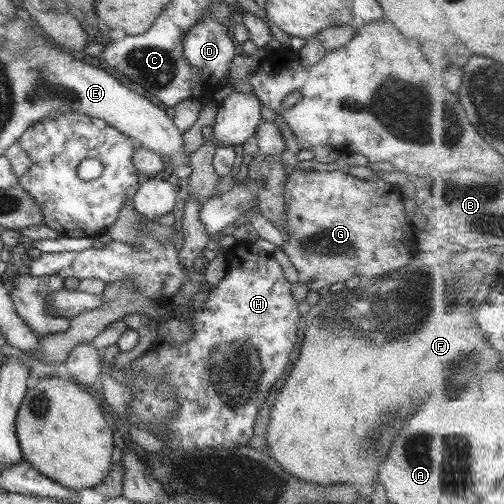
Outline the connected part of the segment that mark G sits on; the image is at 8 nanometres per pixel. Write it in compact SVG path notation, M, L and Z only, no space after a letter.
M295 167L293 172L288 175L287 181L283 187L283 202L285 205L284 210L284 228L281 230L284 233L285 241L282 242L280 249L285 253L293 268L297 271L297 280L302 282L308 290L317 291L323 286L330 286L334 282L345 282L351 276L358 276L360 280L372 279L373 277L384 275L386 272L394 271L409 265L419 254L424 253L425 243L420 237L418 223L414 217L413 212L408 211L403 203L402 197L399 198L397 190L393 190L391 184L385 183L383 180L375 182L359 180L348 174L343 170L333 170L333 172L317 172L315 170L306 169L300 170Z

